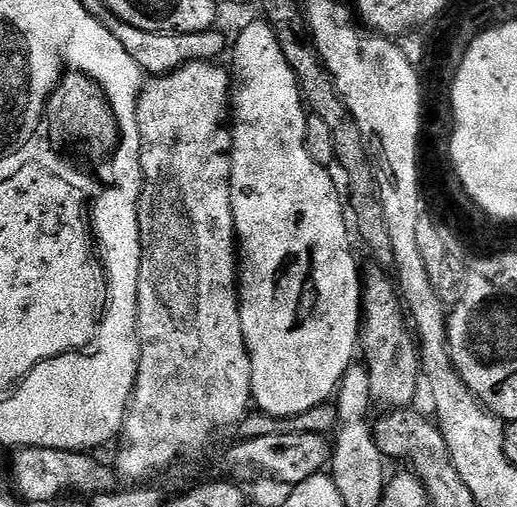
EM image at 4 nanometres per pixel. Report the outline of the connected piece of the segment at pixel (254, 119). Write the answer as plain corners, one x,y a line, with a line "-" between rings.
266,21
251,22
235,38
235,74
233,70
233,93
229,99
229,129
231,132
231,207
235,221
237,239
237,282
239,285
241,332
250,333
253,327
253,338
248,341
251,358
251,397
254,405
264,414
275,419
291,420
305,414
315,406
326,403
336,393
339,382
347,367
352,365
357,347
361,342
361,274
355,263
355,254
351,251
353,234
349,229
349,218
345,213
345,202
339,199
339,190
330,178
328,167
314,162
306,147
308,111
305,109
303,96
299,92
293,68
281,52
281,44

